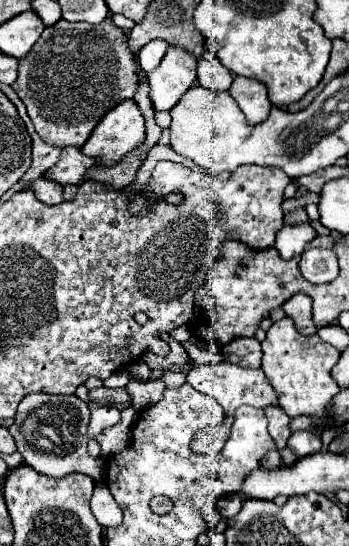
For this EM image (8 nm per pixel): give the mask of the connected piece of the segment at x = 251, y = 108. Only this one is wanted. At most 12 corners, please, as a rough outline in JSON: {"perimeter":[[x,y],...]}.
{"perimeter":[[235,75],[229,95],[247,123],[261,123],[273,105],[263,83]]}

